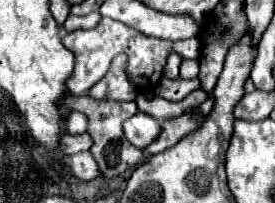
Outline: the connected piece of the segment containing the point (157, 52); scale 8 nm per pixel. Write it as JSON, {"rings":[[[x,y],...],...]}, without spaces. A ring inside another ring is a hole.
{"rings":[[[101,22],[93,30],[67,32],[63,38],[63,44],[65,44],[65,48],[69,48],[75,54],[75,70],[73,70],[71,78],[67,80],[67,88],[71,90],[73,96],[83,96],[93,84],[97,84],[109,72],[111,62],[119,54],[127,56],[127,76],[129,76],[131,84],[139,92],[149,92],[161,80],[169,54],[175,52],[181,58],[193,60],[193,58],[199,58],[199,50],[201,50],[201,40],[197,40],[197,38],[183,40],[183,42],[169,42],[169,40],[151,38],[141,32],[135,32],[133,28],[125,26],[123,22]]]}

